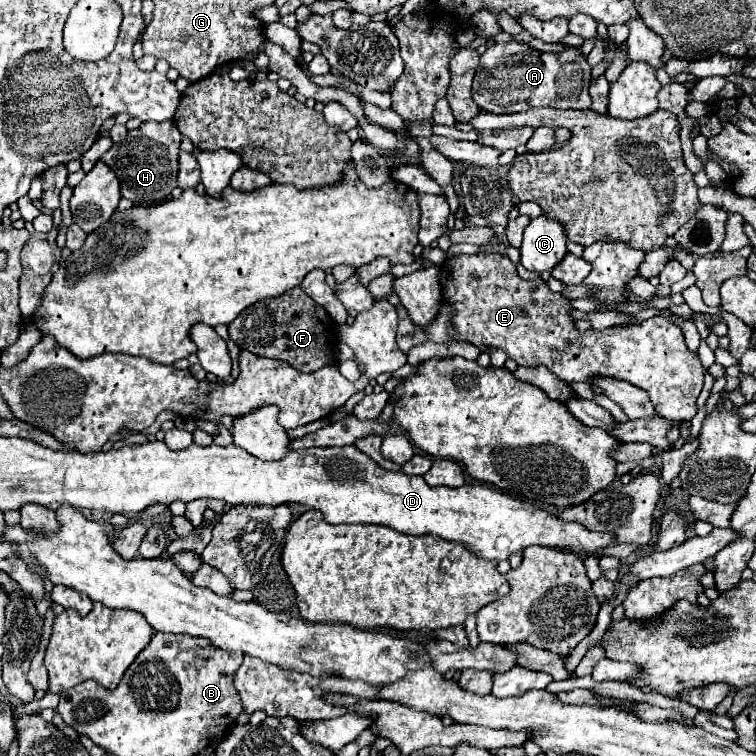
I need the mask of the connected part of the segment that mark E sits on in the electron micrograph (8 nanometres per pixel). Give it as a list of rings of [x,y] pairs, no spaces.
[[[459,254],[447,258],[441,264],[441,288],[443,306],[447,306],[447,310],[451,310],[451,314],[459,318],[459,340],[477,346],[481,352],[499,348],[519,366],[545,366],[567,384],[591,382],[593,376],[611,376],[617,380],[625,380],[633,386],[643,388],[649,394],[655,412],[667,420],[683,422],[691,420],[697,414],[697,398],[701,394],[705,368],[697,352],[691,352],[687,348],[681,328],[675,324],[671,326],[671,322],[661,316],[649,318],[635,326],[613,326],[601,332],[579,332],[569,318],[571,302],[561,294],[551,292],[541,278],[521,280],[517,276],[515,264],[501,254]]]

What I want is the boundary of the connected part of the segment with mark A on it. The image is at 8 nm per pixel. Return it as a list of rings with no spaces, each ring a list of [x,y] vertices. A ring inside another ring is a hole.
[[[495,42],[481,54],[471,96],[479,110],[493,114],[515,114],[533,106],[587,110],[591,106],[589,82],[591,66],[579,48],[567,48],[563,52],[539,52],[527,44]]]

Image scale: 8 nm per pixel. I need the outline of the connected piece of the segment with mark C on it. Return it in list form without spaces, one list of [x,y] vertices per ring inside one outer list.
[[[545,216],[529,222],[523,234],[521,264],[527,270],[545,272],[553,270],[567,254],[567,236],[563,224]]]

